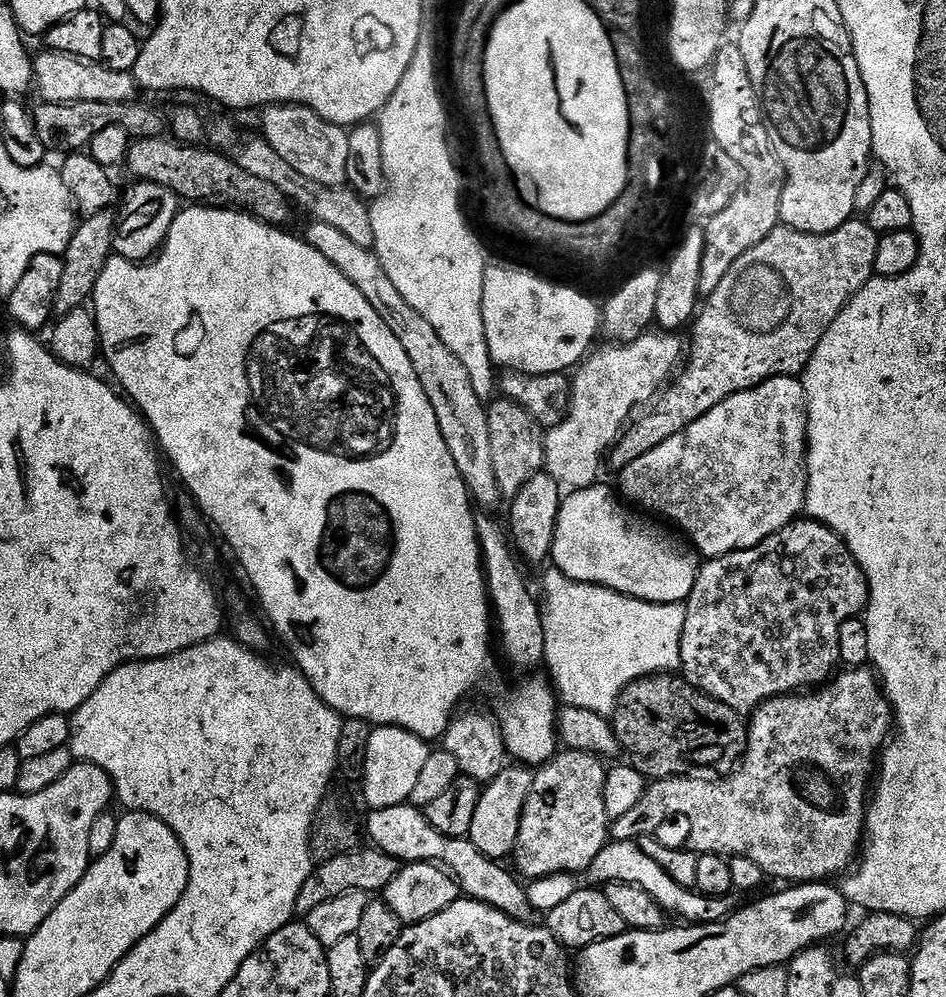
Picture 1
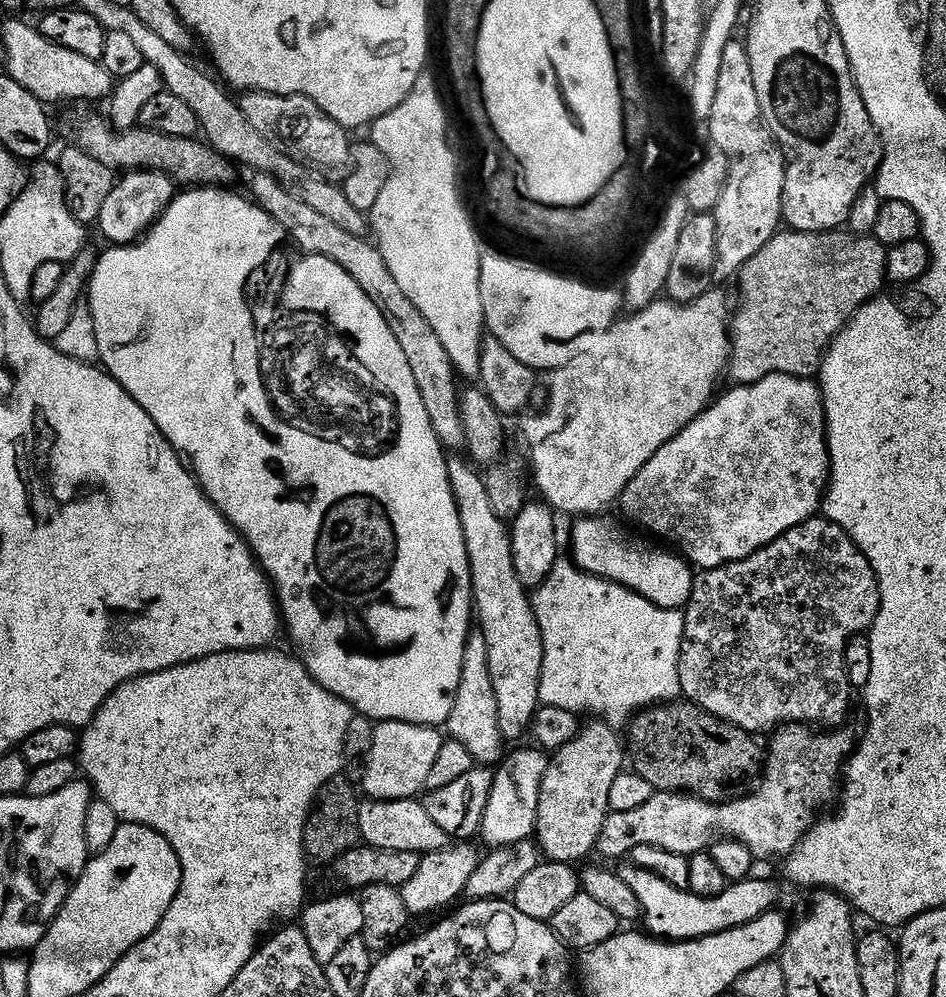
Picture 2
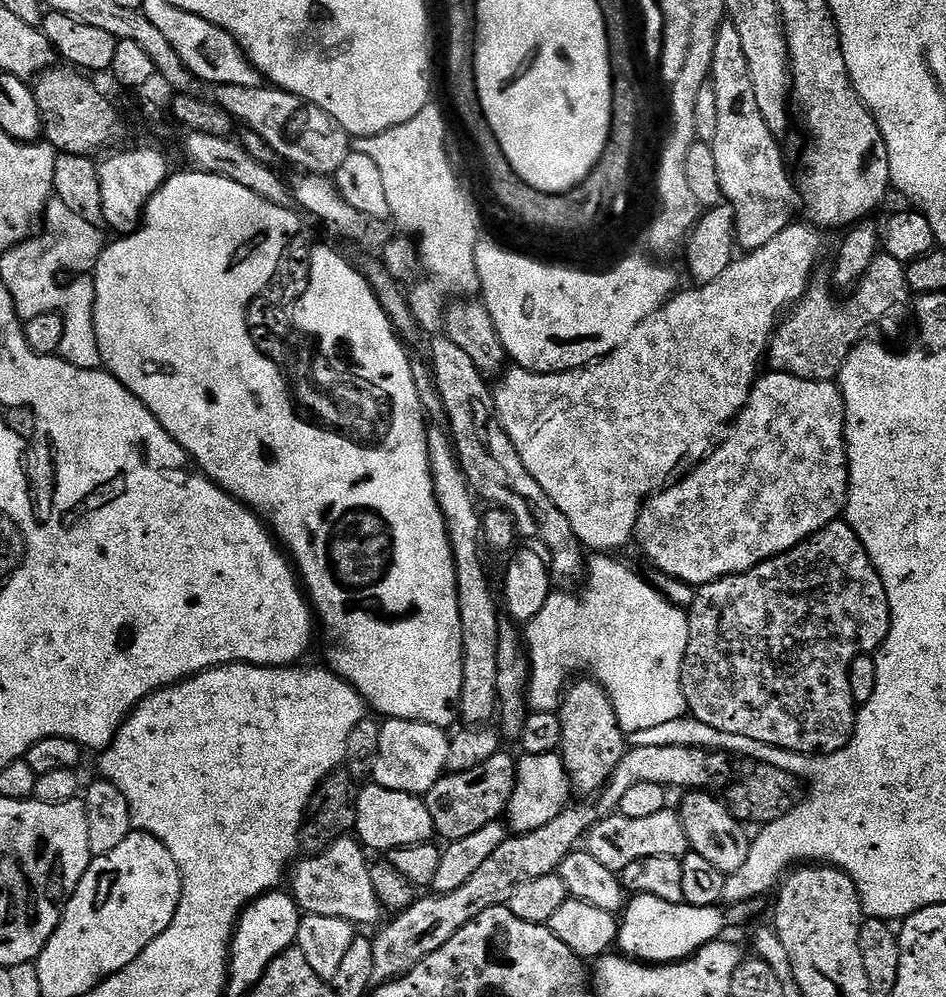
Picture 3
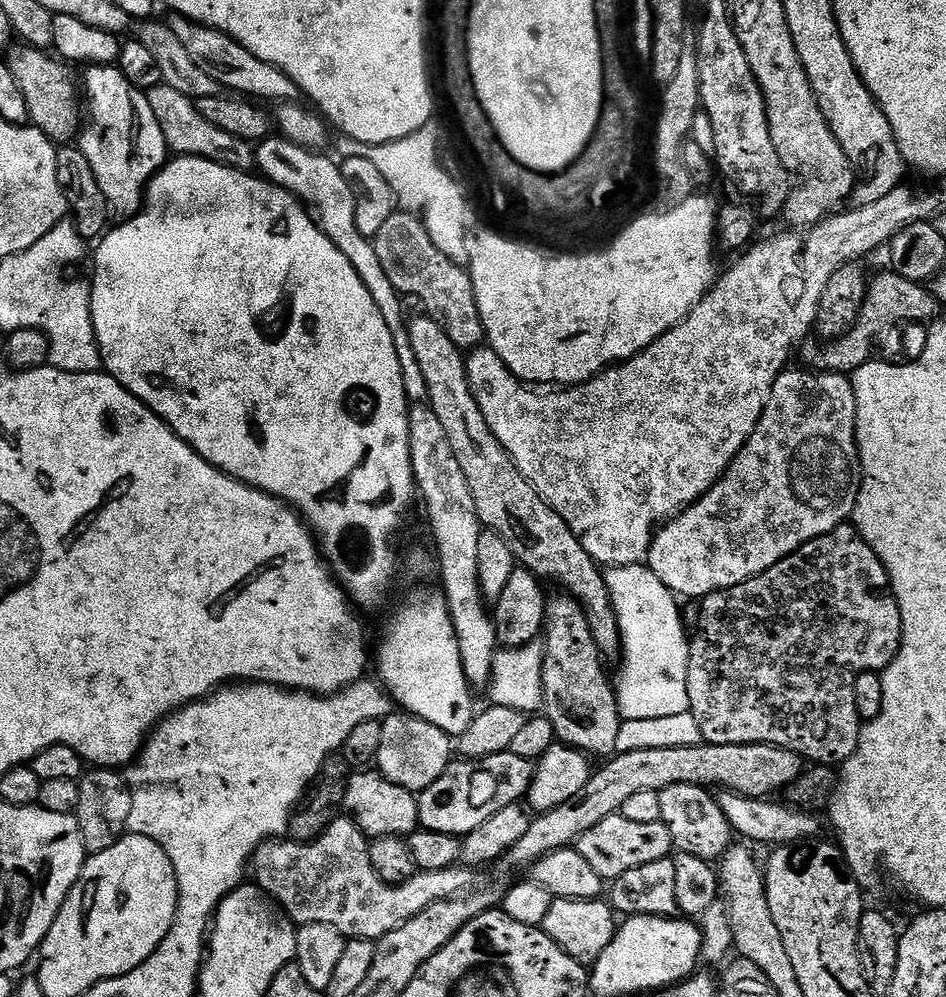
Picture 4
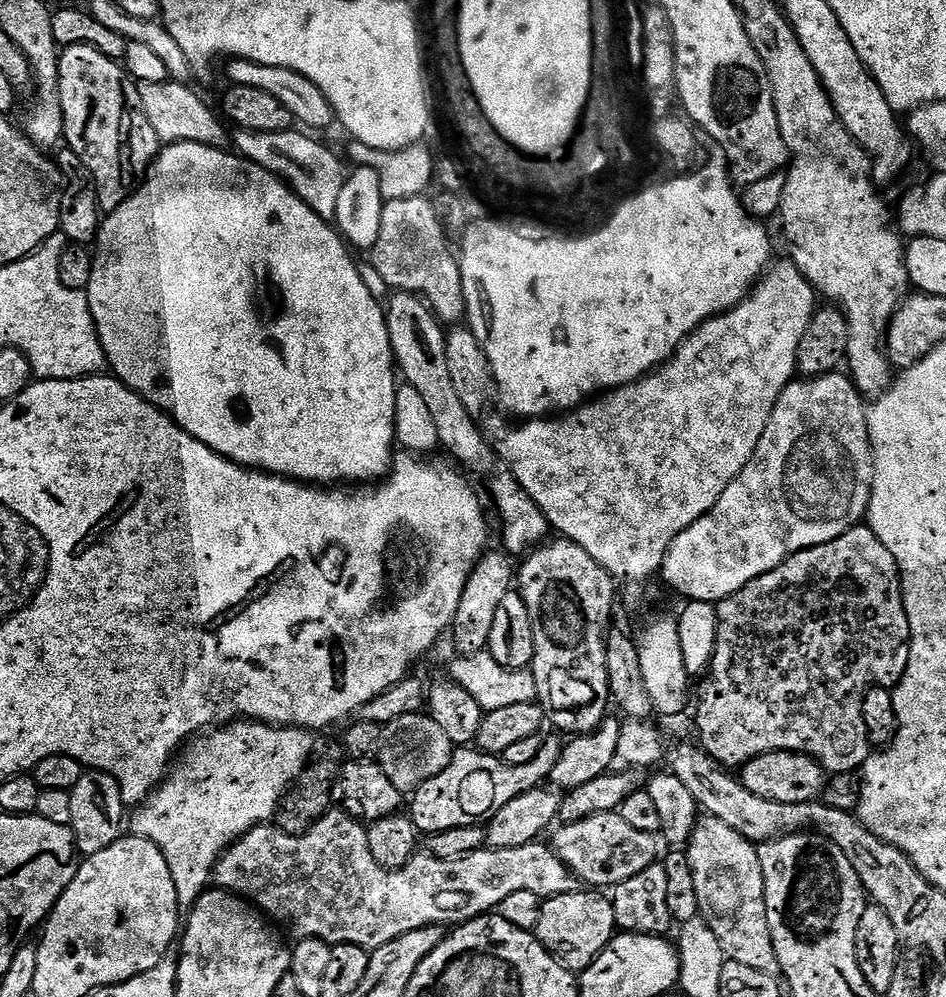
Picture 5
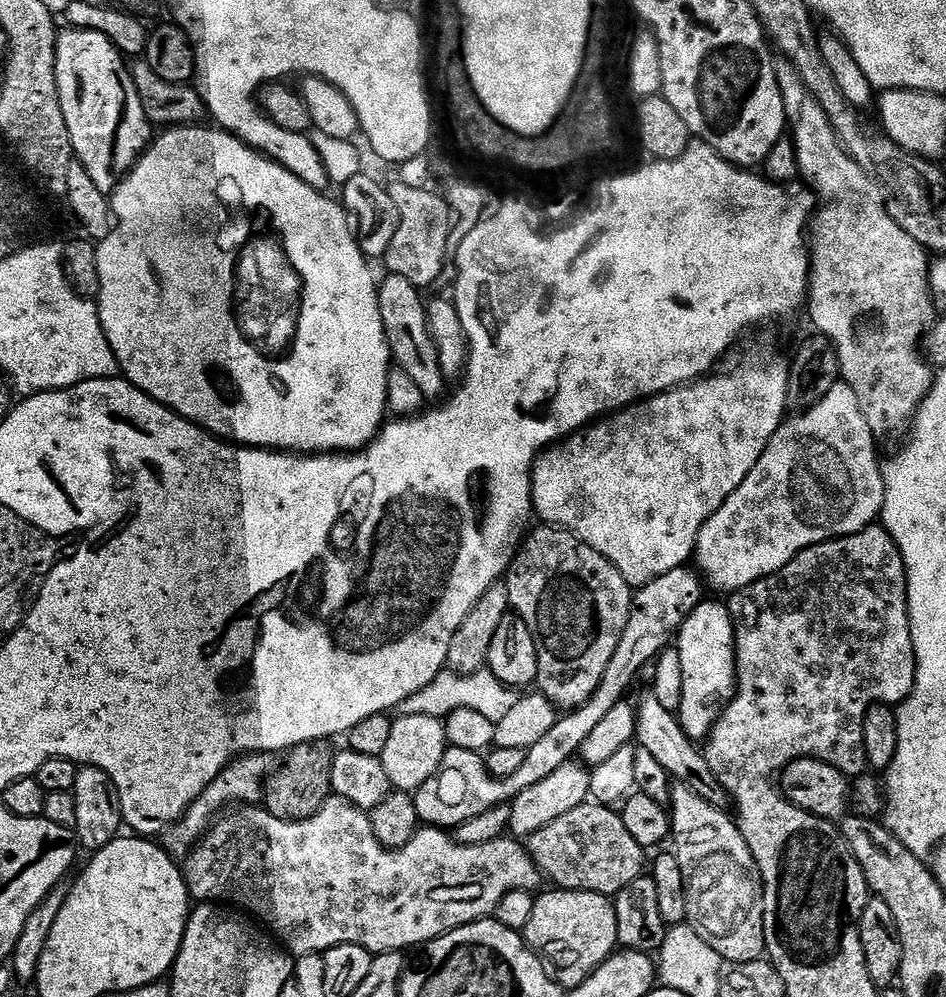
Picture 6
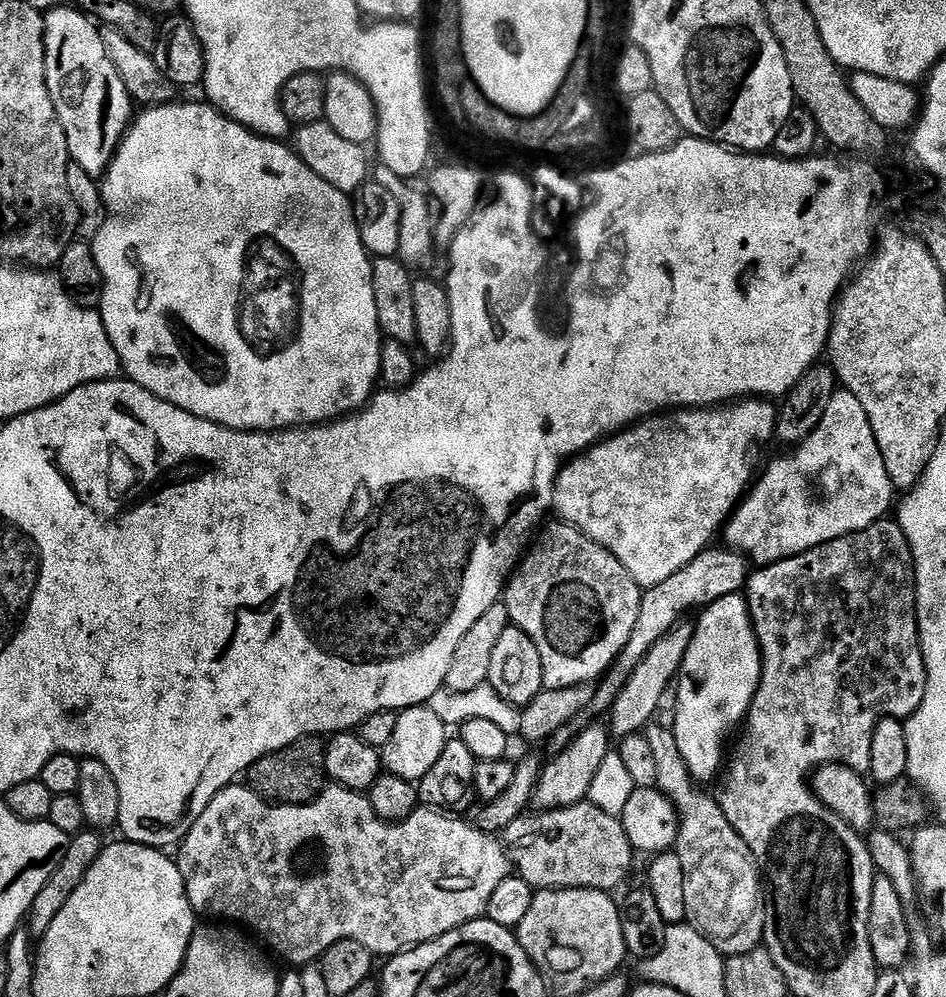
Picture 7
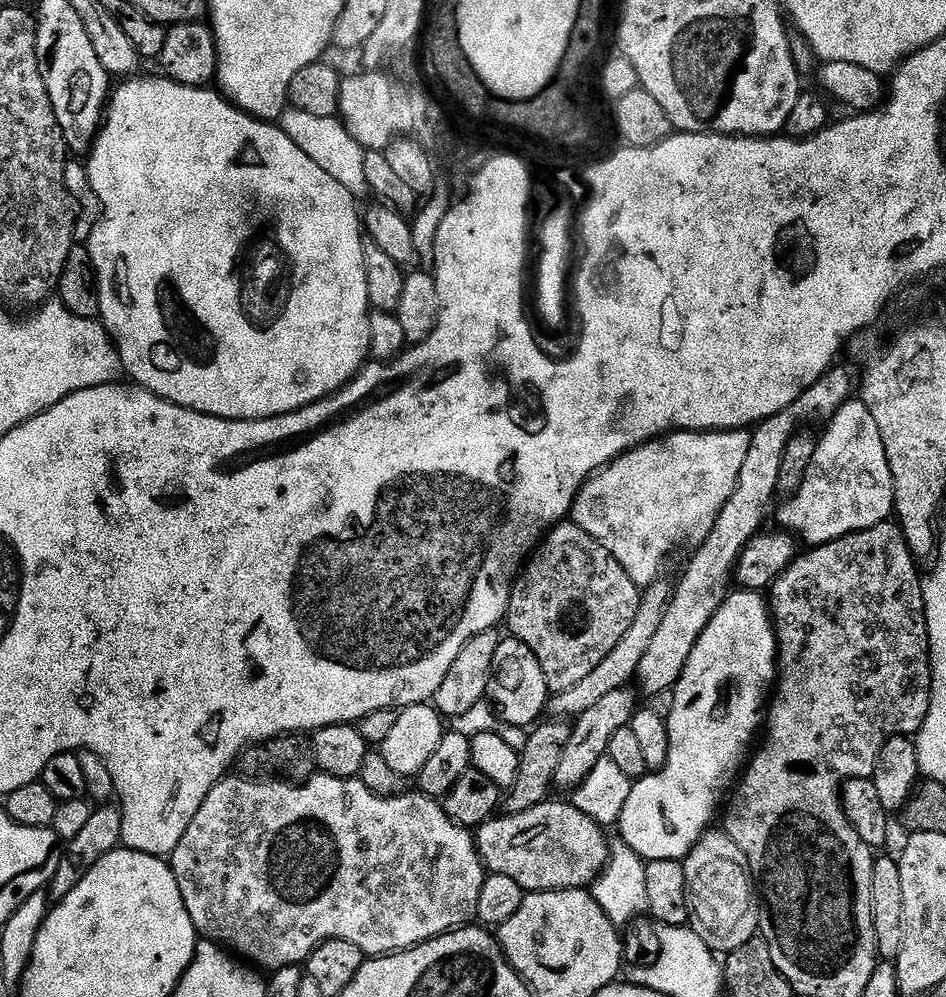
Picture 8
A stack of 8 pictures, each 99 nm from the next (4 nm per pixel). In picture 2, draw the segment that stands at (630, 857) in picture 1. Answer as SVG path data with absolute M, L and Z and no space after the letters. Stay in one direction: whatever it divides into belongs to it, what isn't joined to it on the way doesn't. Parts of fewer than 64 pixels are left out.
M621 867L619 874L638 898L643 927L651 935L669 942L697 940L737 928L746 922L754 922L754 918L773 911L779 905L776 903L780 900L780 888L772 880L737 880L729 883L728 889L718 898L698 898L690 891L670 886L670 882L658 878L653 872L627 867Z

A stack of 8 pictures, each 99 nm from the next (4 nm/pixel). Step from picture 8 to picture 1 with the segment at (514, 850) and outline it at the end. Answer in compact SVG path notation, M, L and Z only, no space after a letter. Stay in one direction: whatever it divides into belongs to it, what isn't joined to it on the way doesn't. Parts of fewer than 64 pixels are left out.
M868 666L841 671L831 683L813 692L816 692L813 696L804 696L808 694L776 696L751 713L748 724L748 749L744 752L744 758L735 772L716 779L693 780L690 776L678 776L670 780L657 780L649 783L642 802L638 802L638 806L634 806L634 810L629 810L627 814L622 814L622 818L611 821L611 839L639 842L646 836L656 836L659 828L671 816L681 816L682 819L688 820L689 826L692 827L692 833L689 834L688 841L686 841L687 847L697 854L713 852L715 856L750 858L750 862L758 862L758 866L762 866L765 877L772 879L773 876L776 880L788 880L784 882L828 882L833 879L831 876L838 875L837 877L839 877L841 874L847 873L857 863L862 852L862 841L866 836L868 799L870 789L874 784L874 773L878 768L878 753L885 747L894 728L892 705L889 704L888 697L884 694L877 673Z

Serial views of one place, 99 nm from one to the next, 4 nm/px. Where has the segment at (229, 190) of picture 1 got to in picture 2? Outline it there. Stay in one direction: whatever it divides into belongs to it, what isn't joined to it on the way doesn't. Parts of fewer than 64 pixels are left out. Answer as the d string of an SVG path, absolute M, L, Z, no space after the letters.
M90 114L76 124L77 147L113 172L152 171L166 174L177 186L188 188L224 188L238 180L238 168L200 138L178 138L158 134L139 126L130 131L117 132L103 115Z

